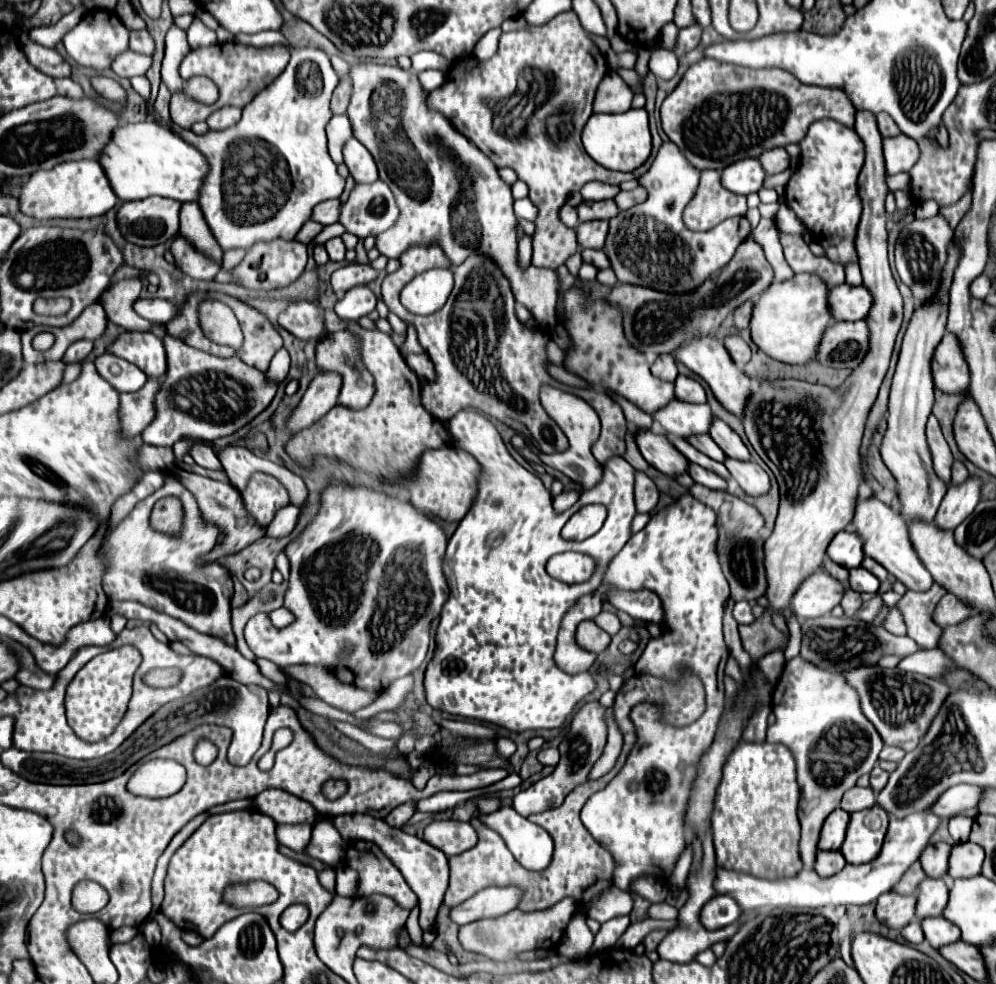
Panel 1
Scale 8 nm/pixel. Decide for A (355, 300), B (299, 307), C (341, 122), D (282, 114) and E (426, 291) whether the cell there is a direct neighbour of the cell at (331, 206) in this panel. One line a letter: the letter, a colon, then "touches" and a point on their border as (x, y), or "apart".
A: apart
B: apart
C: apart
D: touches (319, 203)
E: apart

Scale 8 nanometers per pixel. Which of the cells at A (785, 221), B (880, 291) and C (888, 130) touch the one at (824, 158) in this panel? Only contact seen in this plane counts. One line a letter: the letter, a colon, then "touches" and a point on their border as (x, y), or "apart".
A: touches (796, 215)
B: touches (858, 194)
C: apart

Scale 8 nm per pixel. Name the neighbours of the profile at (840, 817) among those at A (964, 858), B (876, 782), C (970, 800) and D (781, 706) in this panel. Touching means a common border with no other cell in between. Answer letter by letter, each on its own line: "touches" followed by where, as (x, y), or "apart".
A: apart
B: apart
C: apart
D: touches (822, 825)

